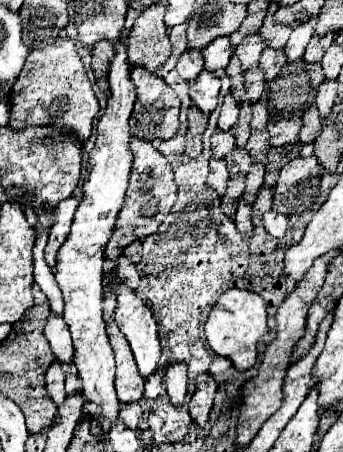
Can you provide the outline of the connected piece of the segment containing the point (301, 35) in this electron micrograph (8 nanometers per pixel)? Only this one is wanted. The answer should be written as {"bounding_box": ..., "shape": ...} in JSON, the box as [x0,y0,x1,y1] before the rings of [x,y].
{"bounding_box":[286,22,314,62],"shape":[[[310,22],[300,24],[300,26],[296,26],[296,28],[292,30],[290,40],[288,40],[288,44],[286,44],[286,56],[288,56],[288,60],[290,60],[290,62],[294,62],[294,60],[300,60],[300,58],[302,58],[304,48],[306,48],[308,40],[312,38],[312,34],[314,34],[314,28],[312,28],[312,24],[310,24]]]}

